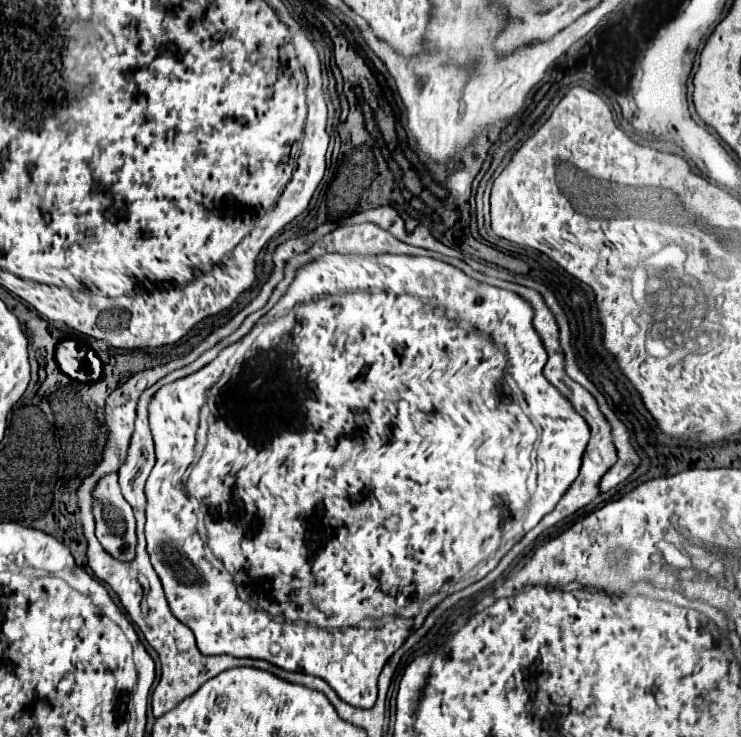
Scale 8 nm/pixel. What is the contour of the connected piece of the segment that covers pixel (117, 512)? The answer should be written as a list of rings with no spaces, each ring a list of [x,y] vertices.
[[[117,472],[107,474],[107,478],[101,478],[93,488],[93,518],[95,518],[95,534],[101,546],[119,560],[133,560],[135,558],[135,518],[133,510],[127,504],[127,500],[121,494]]]

